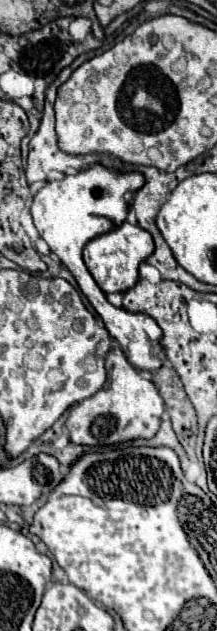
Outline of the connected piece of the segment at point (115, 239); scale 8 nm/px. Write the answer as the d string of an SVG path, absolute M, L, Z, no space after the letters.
M124 222L116 230L90 240L84 248L84 262L90 270L90 274L94 276L96 284L102 288L102 292L106 292L106 294L110 294L110 292L128 292L138 282L140 264L144 260L148 260L148 256L152 252L154 252L152 236L144 228Z

